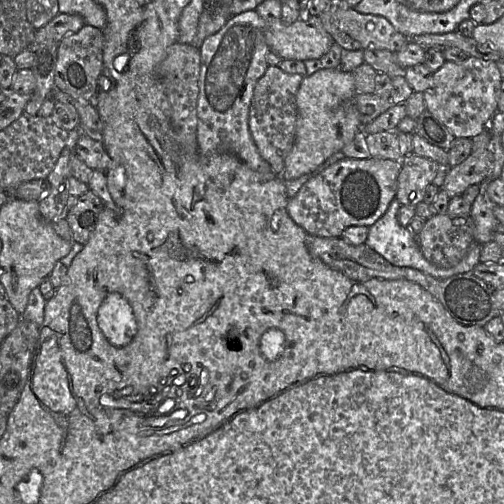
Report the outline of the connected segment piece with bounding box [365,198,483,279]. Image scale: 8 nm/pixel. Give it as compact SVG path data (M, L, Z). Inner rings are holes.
M395 198L390 203L386 213L369 227L368 237L365 242L368 247L380 254L389 263L397 267L413 268L438 279L447 279L454 275L472 272L474 267L480 263L480 254L483 245L480 245L476 241L469 247L464 258L453 267L441 268L427 261L420 250L416 236L409 227L403 227L399 224L397 213L400 207L401 204Z

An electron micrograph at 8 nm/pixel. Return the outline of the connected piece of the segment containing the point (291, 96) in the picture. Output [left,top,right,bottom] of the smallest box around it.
[249,66,304,177]

